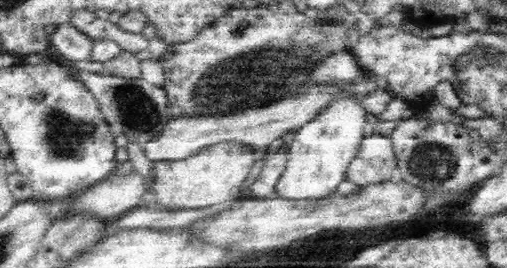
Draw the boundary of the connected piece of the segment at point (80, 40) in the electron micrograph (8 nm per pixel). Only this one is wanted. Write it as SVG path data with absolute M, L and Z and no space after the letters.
M69 23L56 26L50 37L56 52L70 62L92 62L93 43Z

